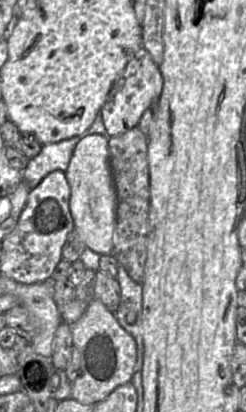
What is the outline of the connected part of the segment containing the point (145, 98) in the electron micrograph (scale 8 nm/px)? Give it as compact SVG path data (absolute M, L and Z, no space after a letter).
M141 47L114 82L100 110L108 136L118 136L136 127L146 109L153 101L160 99L162 90L163 76L160 67L154 63L144 47Z

